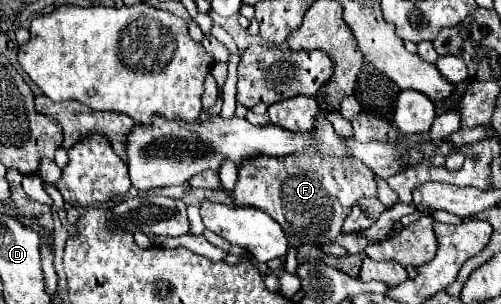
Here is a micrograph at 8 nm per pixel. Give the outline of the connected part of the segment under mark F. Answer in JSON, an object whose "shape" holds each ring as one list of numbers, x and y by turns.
{"shape":[[323,114,315,118,313,132,319,140,317,150,289,154,283,158,259,154,259,158,251,158,251,162,243,162,243,166,239,166,237,184,233,192,227,192,233,206,257,208,271,214,291,240,299,240,291,242,293,246,319,246,333,242,343,232,343,220,351,212,351,206,363,196,377,194,373,170,367,170,363,162,355,162,355,158,347,158,347,154,343,154,341,136]]}

